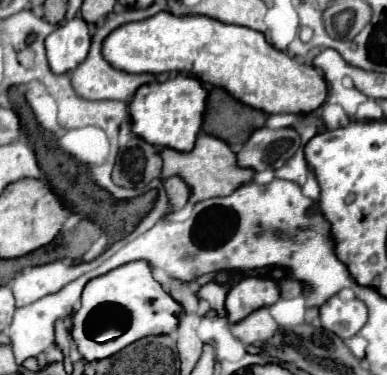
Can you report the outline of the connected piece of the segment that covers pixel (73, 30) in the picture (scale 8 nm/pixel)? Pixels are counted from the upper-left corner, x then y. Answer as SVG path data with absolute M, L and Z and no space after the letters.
M80 16L58 26L46 38L46 54L48 54L50 70L54 74L76 70L88 56L90 40L92 36L88 24Z

